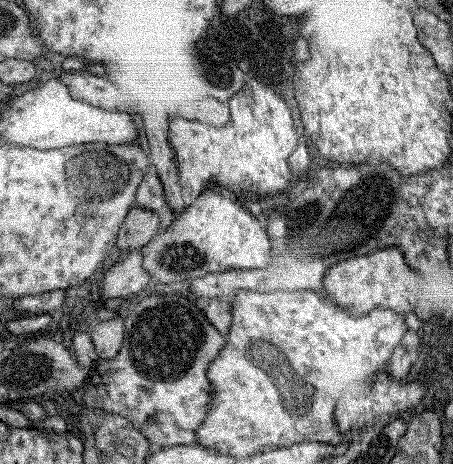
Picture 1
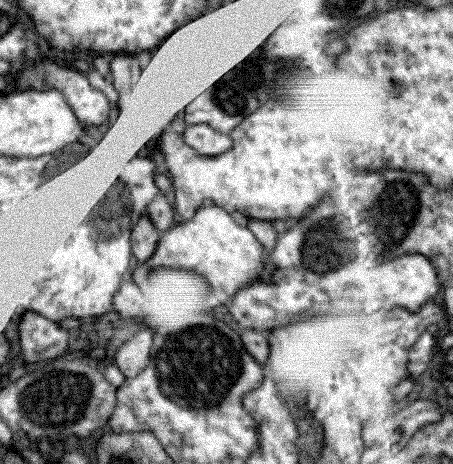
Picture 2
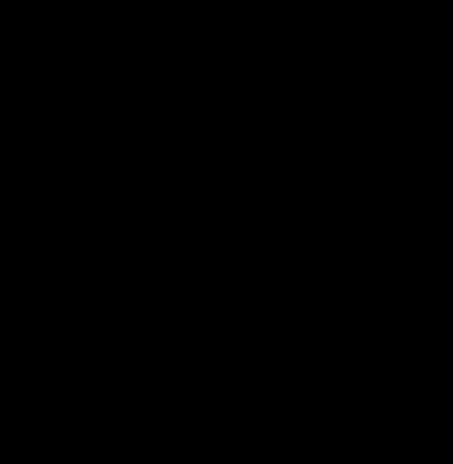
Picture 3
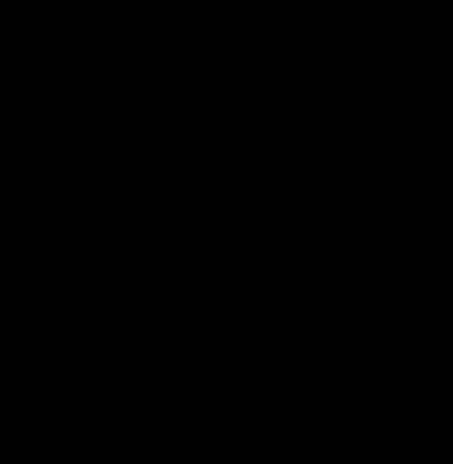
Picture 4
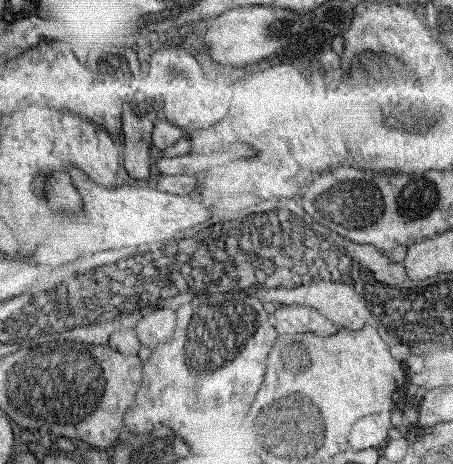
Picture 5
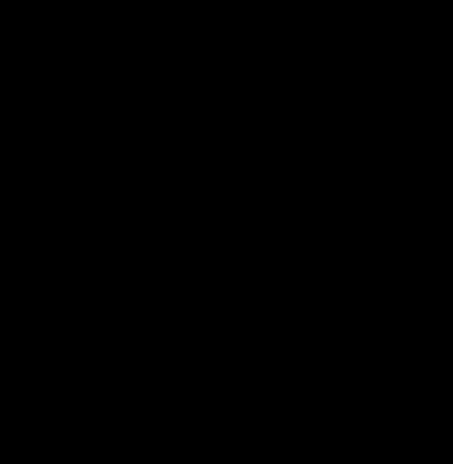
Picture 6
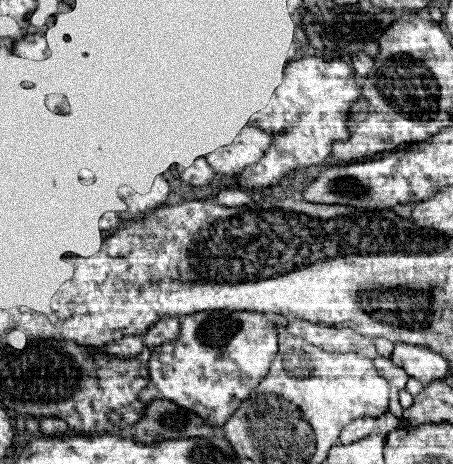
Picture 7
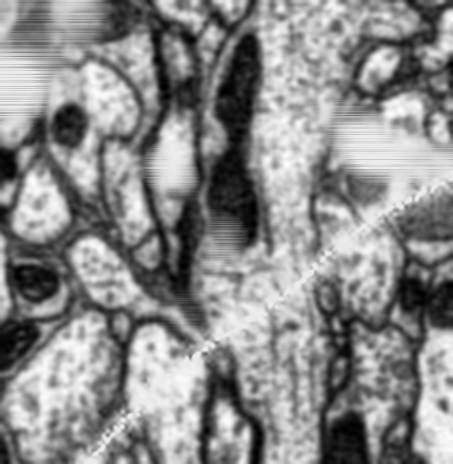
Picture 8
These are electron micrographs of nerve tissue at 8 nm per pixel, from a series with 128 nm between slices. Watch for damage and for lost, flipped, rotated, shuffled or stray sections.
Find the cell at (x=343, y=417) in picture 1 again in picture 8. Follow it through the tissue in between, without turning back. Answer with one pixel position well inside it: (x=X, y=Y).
(x=438, y=126)

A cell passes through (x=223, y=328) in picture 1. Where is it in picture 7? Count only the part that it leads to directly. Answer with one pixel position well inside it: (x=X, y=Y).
(x=333, y=340)

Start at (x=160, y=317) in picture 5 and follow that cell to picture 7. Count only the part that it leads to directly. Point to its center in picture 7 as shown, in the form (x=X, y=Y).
(x=168, y=329)

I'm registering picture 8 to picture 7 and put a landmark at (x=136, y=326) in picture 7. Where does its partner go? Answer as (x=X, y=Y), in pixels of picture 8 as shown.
(x=321, y=337)

